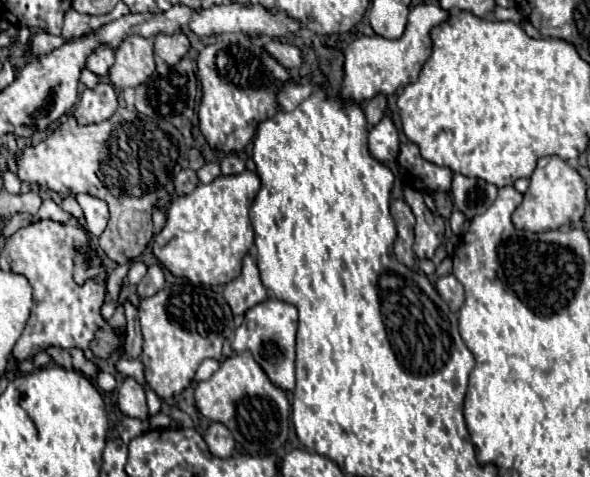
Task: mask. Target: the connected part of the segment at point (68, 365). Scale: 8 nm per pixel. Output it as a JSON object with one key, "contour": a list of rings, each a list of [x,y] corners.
{"contour":[[[50,347],[46,353],[48,353],[48,355],[52,355],[52,359],[54,359],[58,365],[62,365],[64,369],[72,369],[72,355],[70,355],[70,351],[68,351],[68,349]]]}

